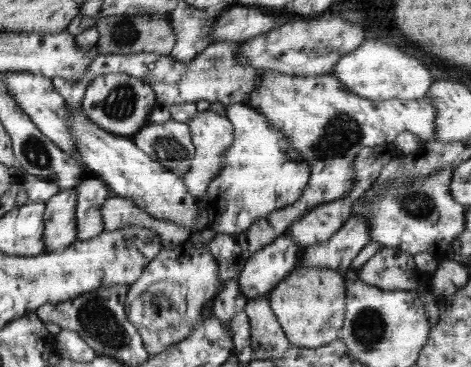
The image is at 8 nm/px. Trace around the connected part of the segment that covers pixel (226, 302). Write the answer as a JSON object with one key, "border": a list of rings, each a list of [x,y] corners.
{"border":[[[236,276],[234,280],[228,280],[228,282],[224,284],[220,296],[216,296],[214,302],[214,315],[220,320],[220,324],[233,336],[230,327],[232,318],[238,312],[244,311],[248,302],[242,293],[240,293],[238,276]]]}

